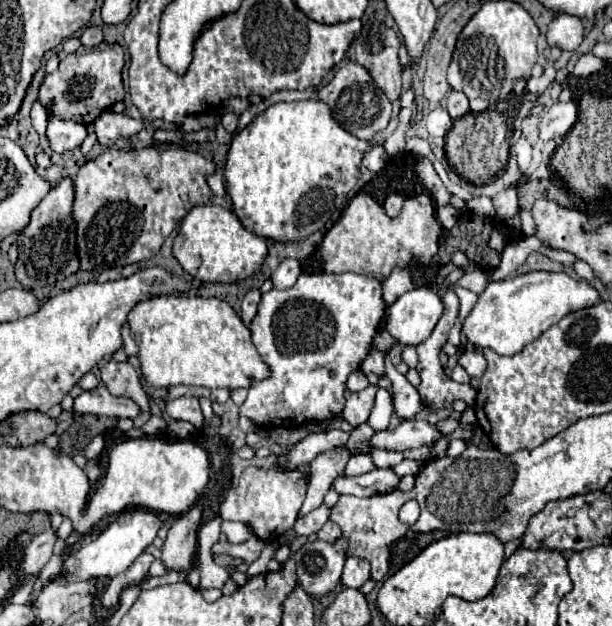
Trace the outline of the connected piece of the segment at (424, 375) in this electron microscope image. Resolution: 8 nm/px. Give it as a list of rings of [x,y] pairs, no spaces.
[[[447,294],[447,296],[443,296],[443,306],[445,306],[445,310],[443,310],[443,316],[441,316],[441,320],[437,322],[435,330],[431,332],[431,336],[429,336],[425,342],[421,342],[421,344],[417,346],[417,354],[419,354],[417,372],[419,372],[419,378],[421,378],[421,384],[417,386],[417,392],[419,392],[419,396],[421,396],[423,408],[429,410],[429,412],[437,412],[437,410],[441,410],[441,408],[451,408],[451,404],[453,404],[455,400],[459,400],[459,398],[465,400],[469,406],[473,406],[477,394],[477,392],[471,388],[470,384],[459,384],[459,382],[451,380],[451,378],[445,374],[445,370],[443,370],[443,366],[441,366],[441,362],[439,362],[439,352],[441,352],[443,344],[447,342],[449,330],[451,330],[451,326],[455,324],[455,318],[457,318],[457,312],[459,312],[459,298]]]

